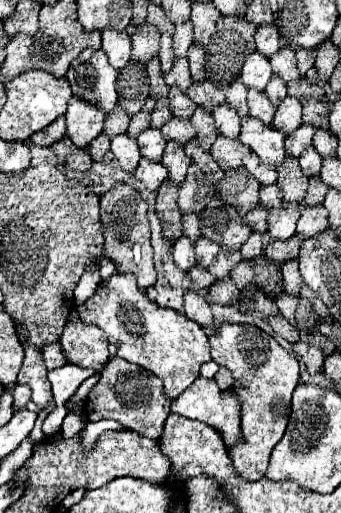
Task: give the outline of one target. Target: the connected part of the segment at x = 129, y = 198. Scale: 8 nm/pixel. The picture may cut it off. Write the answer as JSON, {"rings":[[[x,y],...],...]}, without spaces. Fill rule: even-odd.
{"rings":[[[116,182],[112,190],[100,196],[100,218],[104,228],[104,254],[116,262],[118,270],[128,270],[136,274],[136,280],[142,290],[156,284],[156,270],[152,262],[152,244],[150,244],[150,224],[146,218],[148,204],[140,194],[124,182]]]}

